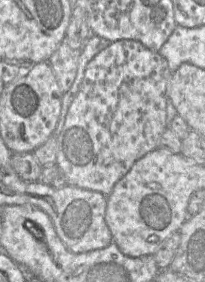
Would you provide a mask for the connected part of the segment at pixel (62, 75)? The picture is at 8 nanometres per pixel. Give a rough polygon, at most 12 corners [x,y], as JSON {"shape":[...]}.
{"shape":[[62,43],[48,59],[64,94],[72,86],[82,48]]}

